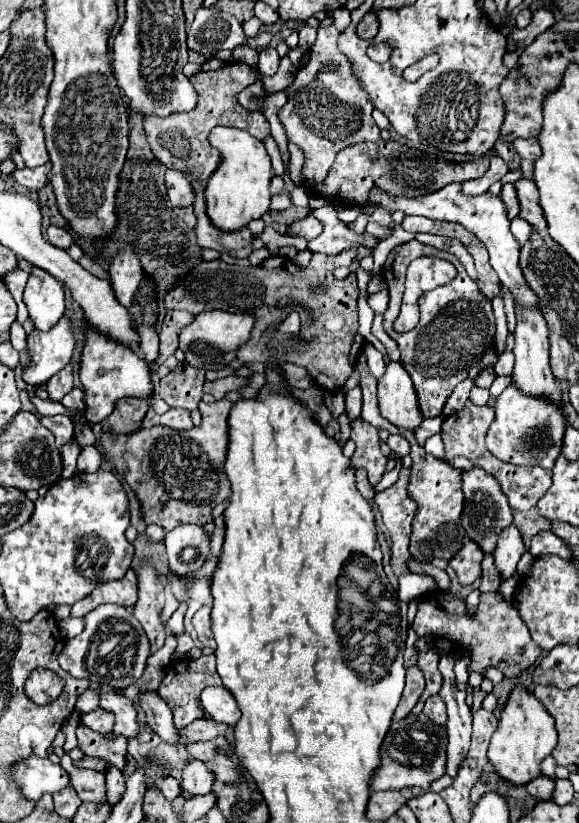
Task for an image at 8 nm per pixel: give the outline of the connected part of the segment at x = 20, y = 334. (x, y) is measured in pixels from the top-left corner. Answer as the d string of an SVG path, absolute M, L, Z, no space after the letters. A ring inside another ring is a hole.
M14 322L10 326L10 344L20 352L20 364L26 366L26 356L28 356L28 352L26 352L26 332L24 332L20 322Z

